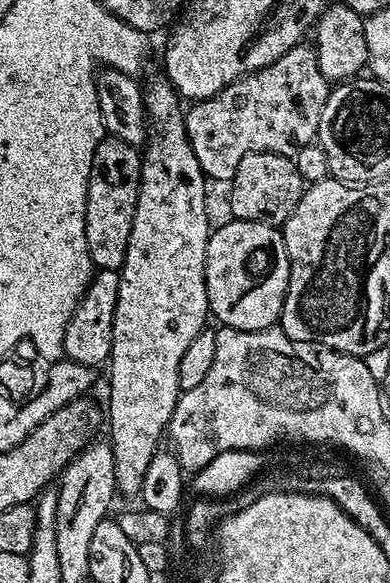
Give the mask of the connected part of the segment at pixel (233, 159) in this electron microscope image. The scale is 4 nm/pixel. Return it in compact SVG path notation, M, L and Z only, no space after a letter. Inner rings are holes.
M299 44L264 69L237 78L216 96L193 103L184 114L186 135L203 174L229 184L244 156L297 155L300 148L317 139L320 112L324 112L331 89L320 72L318 51L313 45Z

